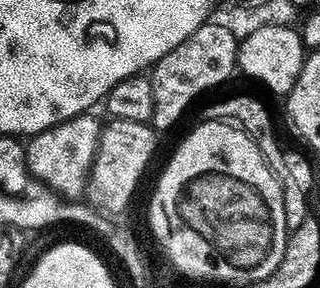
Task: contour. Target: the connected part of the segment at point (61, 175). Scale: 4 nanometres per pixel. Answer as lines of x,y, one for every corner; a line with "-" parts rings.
87,114
57,124
47,132
33,137
25,145
26,165
30,168
30,173
41,184
52,189
57,196
61,196
63,201
81,201
90,181
90,171
98,153
103,127
103,121
98,121
94,114

